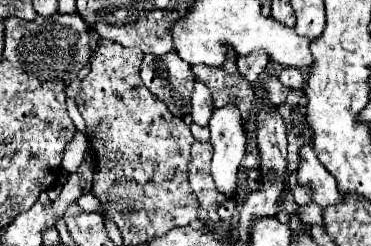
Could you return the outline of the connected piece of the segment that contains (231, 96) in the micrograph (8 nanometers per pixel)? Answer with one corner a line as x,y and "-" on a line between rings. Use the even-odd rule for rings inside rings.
232,49
228,50
226,61
220,67
194,65
194,79
204,83
210,89
214,107
224,107
234,103
240,109
244,131
248,131
248,121
254,107
254,85
246,81
238,72
237,55

